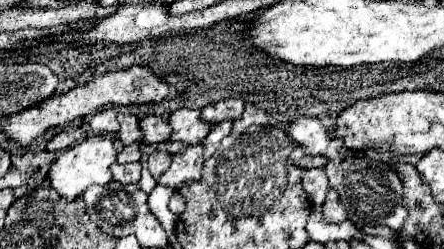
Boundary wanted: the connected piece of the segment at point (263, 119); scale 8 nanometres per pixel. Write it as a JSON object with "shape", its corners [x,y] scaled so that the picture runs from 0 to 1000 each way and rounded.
{"shape":[[[552,422],[547,470],[534,478],[534,486],[525,494],[525,510],[529,510],[529,526],[547,526],[547,518],[556,518],[556,510],[570,502],[570,494],[597,502],[597,494],[601,494],[601,454],[597,454],[597,446],[583,446],[574,422]]]}

